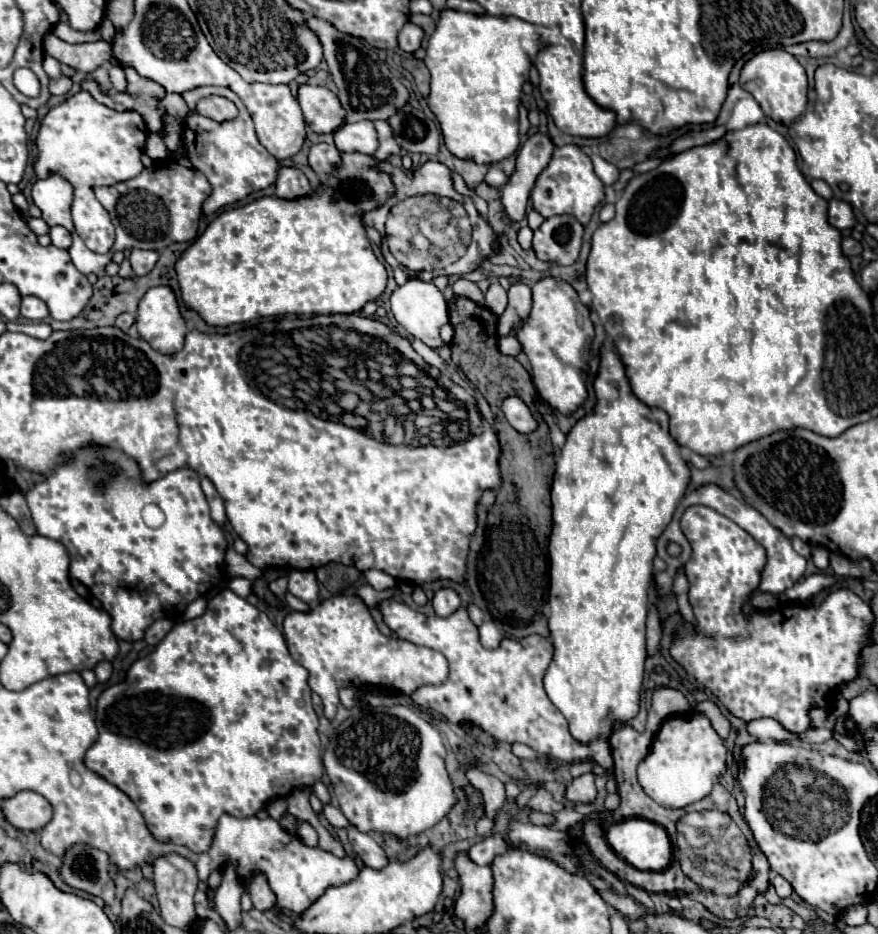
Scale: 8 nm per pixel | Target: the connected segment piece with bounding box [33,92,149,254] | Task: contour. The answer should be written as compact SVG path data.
M81 92L69 96L63 104L53 106L41 122L37 134L39 158L35 162L37 178L57 172L65 176L74 188L74 199L71 206L75 230L81 236L85 246L93 252L105 254L115 242L115 228L108 212L98 201L91 201L93 186L117 184L131 180L141 174L141 154L149 130L145 120L135 110L117 112L97 102L93 96L81 96Z

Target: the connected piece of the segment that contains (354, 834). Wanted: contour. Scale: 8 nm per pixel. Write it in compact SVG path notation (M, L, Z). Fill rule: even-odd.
M347 826L349 830L349 842L353 846L353 850L363 858L365 866L373 868L373 870L381 870L389 864L387 860L387 854L383 852L383 848L367 834L361 834L357 828L353 826Z

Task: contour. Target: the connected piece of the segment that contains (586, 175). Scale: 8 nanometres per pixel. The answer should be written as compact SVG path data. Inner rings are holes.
M565 144L555 148L551 162L537 176L531 198L533 198L533 208L541 212L545 218L553 214L573 214L579 222L587 224L593 214L593 208L605 198L605 192L603 192L603 182L597 178L593 170L591 158L581 150L581 146Z

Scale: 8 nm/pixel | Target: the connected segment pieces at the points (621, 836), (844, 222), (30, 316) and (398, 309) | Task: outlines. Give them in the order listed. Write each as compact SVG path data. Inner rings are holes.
M627 818L621 822L609 824L605 830L605 840L617 852L617 856L621 856L623 860L627 860L631 866L639 870L659 872L659 870L665 870L673 860L673 844L667 832L661 830L661 826L643 818Z
M829 200L829 224L845 230L845 228L853 228L857 224L857 218L853 214L853 206L845 200Z
M25 296L21 300L21 316L25 320L39 322L39 320L45 320L49 316L49 308L47 308L47 304L41 298L37 298L37 296Z
M411 278L407 284L399 286L391 294L391 312L397 318L397 322L415 338L423 340L431 348L439 348L443 342L439 338L441 326L449 322L447 314L447 300L443 298L441 290L433 282L423 282L419 278Z

